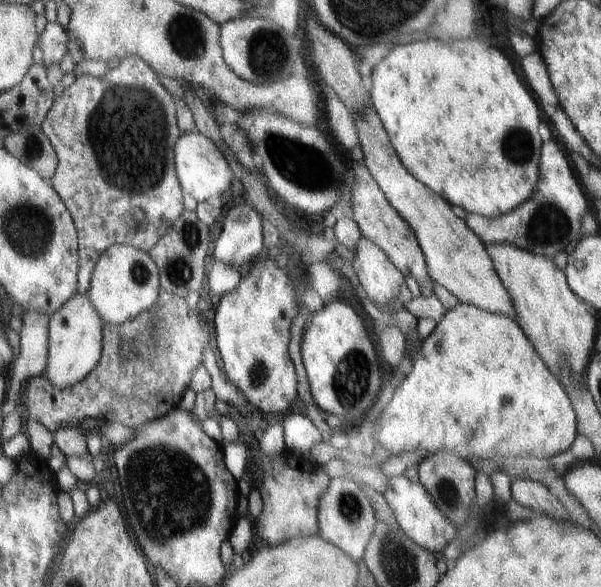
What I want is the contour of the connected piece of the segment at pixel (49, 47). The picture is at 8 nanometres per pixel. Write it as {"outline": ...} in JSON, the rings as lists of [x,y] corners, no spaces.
{"outline":[[[50,18],[44,34],[40,37],[41,50],[44,54],[43,65],[49,69],[54,64],[60,64],[63,57],[69,52],[69,41],[67,28]]]}

